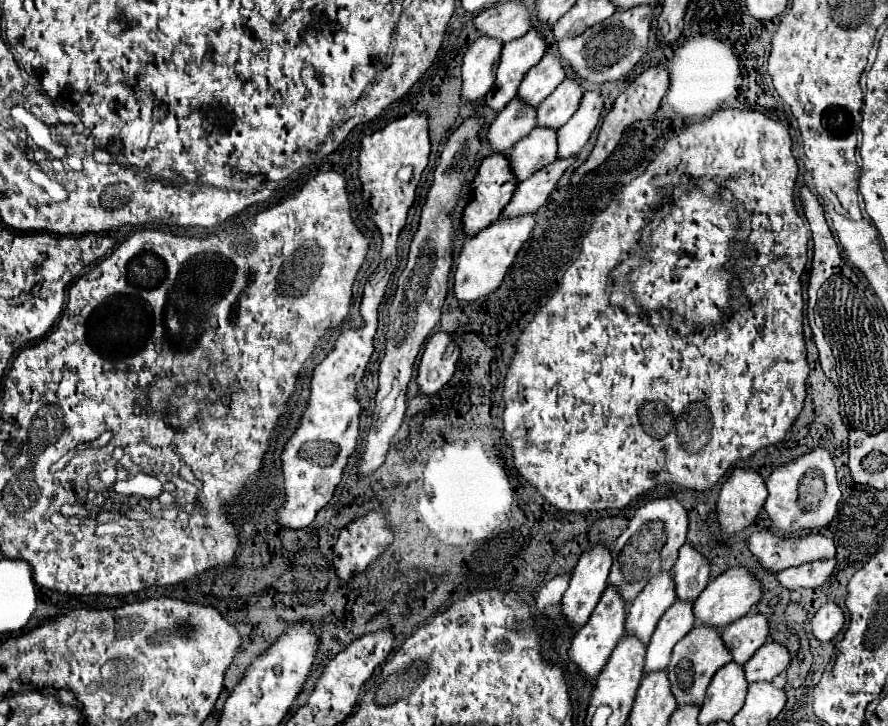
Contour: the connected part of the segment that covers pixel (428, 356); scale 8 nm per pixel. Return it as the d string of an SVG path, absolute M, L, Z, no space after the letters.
M434 333L422 353L418 365L418 389L422 395L438 393L454 375L456 361L460 357L460 349L452 341L448 333Z

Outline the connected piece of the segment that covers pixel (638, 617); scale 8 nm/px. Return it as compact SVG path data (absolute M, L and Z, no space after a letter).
M662 571L652 581L648 581L648 585L632 601L624 623L626 635L634 635L644 645L648 645L656 623L674 601L676 593L672 591L672 573Z

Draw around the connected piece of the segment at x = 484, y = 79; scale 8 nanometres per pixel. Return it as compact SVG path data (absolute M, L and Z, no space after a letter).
M476 39L468 47L462 61L462 101L476 103L490 91L500 51L502 43L496 43L494 39Z

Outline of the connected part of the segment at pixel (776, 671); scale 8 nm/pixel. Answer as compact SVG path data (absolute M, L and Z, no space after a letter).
M766 641L744 665L744 677L748 683L772 681L776 675L780 675L788 667L788 663L790 663L788 649L780 643Z

